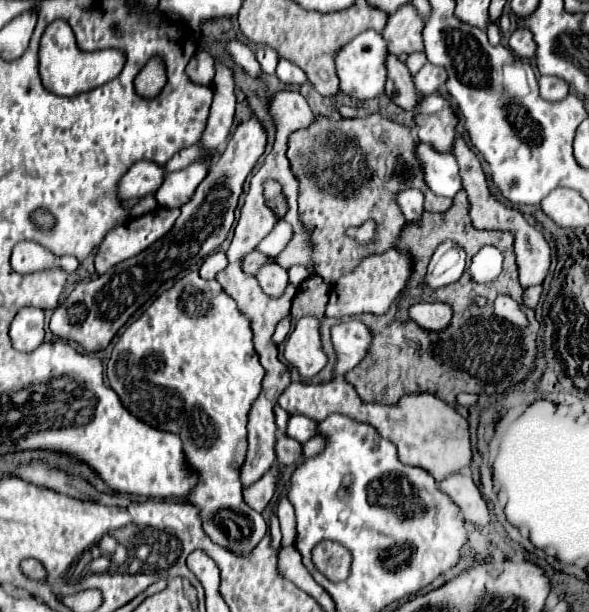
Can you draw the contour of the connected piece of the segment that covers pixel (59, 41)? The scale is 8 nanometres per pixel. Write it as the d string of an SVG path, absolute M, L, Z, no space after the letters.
M55 20L49 24L40 40L40 76L42 84L48 92L56 96L78 96L88 92L100 84L110 82L122 70L122 50L96 50L96 52L82 52L76 46L74 33L70 25L64 20Z

